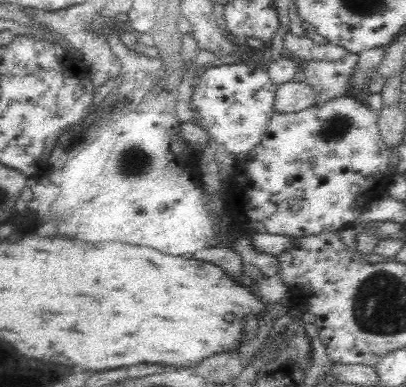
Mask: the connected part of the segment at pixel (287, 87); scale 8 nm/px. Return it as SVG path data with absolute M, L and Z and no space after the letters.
M298 77L277 85L274 94L274 114L300 112L312 106L314 100L316 100L316 89L312 89L302 77Z

